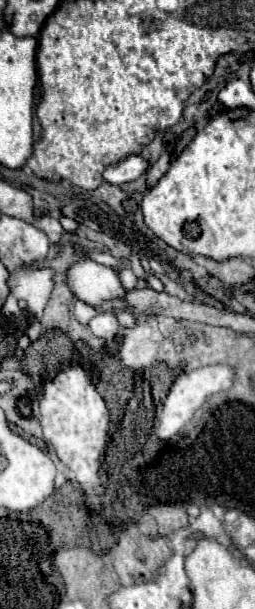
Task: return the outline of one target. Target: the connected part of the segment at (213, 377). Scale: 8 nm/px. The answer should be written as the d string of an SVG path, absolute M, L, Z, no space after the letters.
M225 364L203 366L203 368L197 368L197 370L189 370L189 372L179 374L177 380L173 382L169 394L167 394L165 408L163 408L163 414L161 414L161 424L157 428L157 438L161 442L173 440L195 418L201 404L205 404L213 394L229 390L231 384L233 384L233 370L229 366L225 366Z

